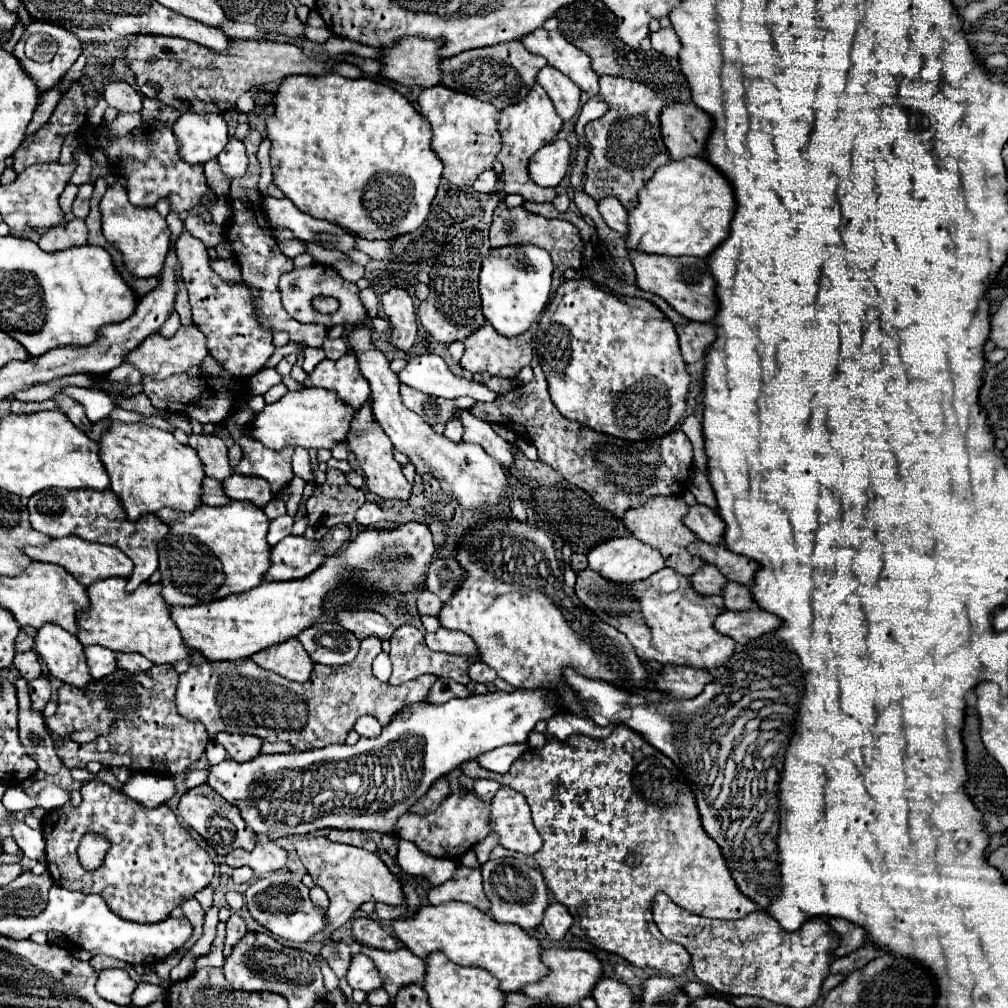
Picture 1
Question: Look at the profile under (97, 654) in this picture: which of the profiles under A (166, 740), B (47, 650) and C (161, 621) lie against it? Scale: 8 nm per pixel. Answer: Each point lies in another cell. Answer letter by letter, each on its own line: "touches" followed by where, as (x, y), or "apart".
A: touches (105, 676)
B: touches (86, 663)
C: touches (100, 645)

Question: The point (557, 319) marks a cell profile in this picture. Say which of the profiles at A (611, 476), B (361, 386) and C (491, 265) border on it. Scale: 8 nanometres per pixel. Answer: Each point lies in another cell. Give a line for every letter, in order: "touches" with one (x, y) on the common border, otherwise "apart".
A: touches (587, 425)
B: apart
C: touches (542, 312)

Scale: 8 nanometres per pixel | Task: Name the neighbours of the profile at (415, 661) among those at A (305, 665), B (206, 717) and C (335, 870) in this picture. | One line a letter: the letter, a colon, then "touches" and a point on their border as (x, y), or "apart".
A: apart
B: touches (413, 679)
C: apart

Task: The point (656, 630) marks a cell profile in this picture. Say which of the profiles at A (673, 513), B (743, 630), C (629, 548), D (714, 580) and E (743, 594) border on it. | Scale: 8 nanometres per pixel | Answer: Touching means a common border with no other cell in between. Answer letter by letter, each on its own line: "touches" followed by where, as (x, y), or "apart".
A: touches (676, 572)
B: touches (723, 633)
C: touches (626, 582)
D: touches (701, 593)
E: touches (723, 601)

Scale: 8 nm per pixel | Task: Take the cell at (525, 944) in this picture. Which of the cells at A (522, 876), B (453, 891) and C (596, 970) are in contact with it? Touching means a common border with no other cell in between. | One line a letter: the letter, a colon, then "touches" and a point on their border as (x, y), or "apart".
A: touches (506, 923)
B: touches (463, 902)
C: touches (544, 976)

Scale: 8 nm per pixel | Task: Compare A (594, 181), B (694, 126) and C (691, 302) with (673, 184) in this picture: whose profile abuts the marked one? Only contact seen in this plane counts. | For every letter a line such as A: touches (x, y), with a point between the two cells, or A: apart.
A: touches (646, 183)
B: touches (688, 156)
C: touches (667, 255)

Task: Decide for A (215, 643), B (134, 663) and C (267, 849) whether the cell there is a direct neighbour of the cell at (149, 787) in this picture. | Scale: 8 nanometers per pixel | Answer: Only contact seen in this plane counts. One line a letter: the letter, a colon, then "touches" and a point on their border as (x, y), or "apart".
A: apart
B: apart
C: apart

